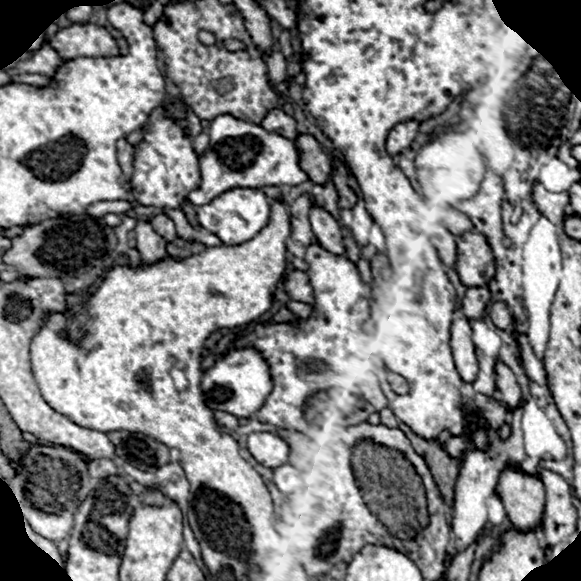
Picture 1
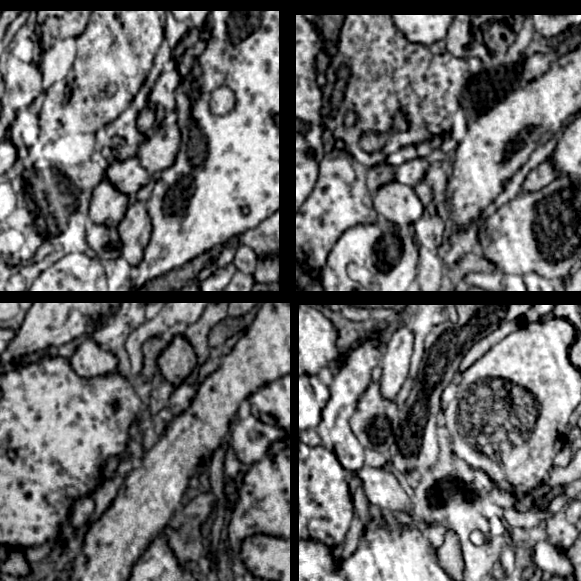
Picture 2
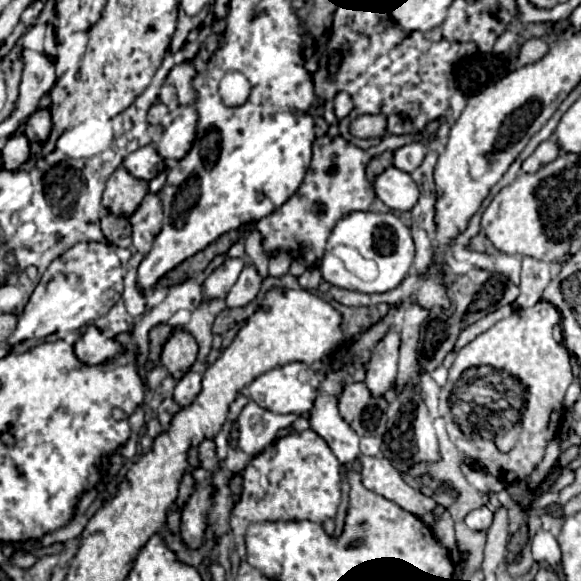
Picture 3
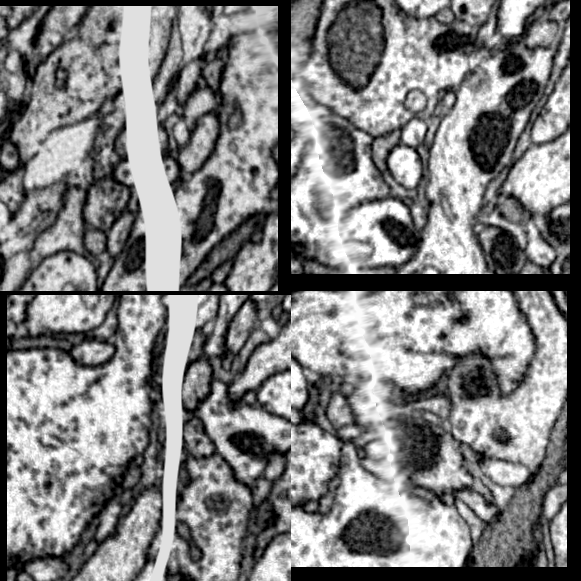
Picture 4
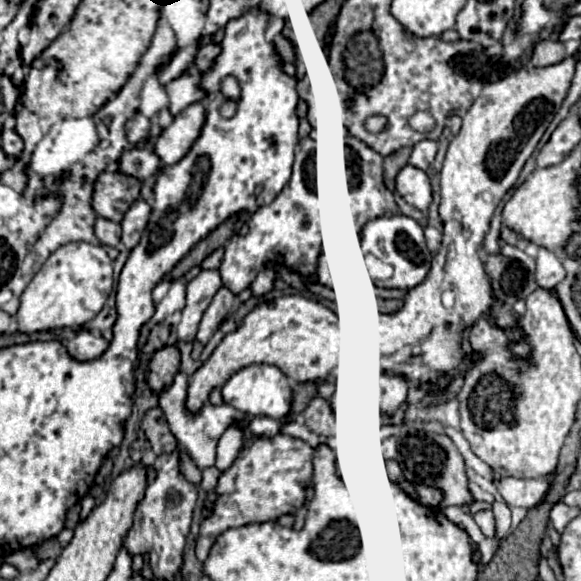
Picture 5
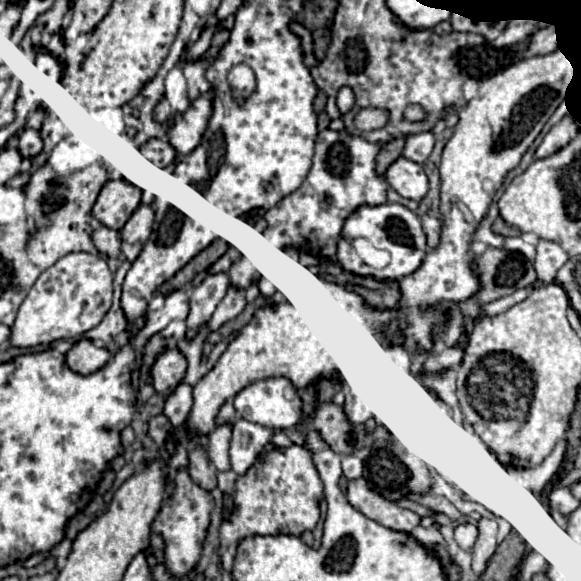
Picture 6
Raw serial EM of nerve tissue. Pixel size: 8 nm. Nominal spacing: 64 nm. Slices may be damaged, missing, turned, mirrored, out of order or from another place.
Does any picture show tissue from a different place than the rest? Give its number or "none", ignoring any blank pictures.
none

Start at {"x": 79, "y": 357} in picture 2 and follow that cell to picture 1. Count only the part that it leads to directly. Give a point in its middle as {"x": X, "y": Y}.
{"x": 401, "y": 137}

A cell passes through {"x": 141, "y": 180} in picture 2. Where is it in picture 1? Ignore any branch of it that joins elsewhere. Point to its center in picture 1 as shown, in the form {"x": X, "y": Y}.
{"x": 474, "y": 303}

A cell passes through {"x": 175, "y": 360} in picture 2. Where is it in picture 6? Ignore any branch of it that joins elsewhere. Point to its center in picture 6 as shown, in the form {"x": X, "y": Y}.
{"x": 171, "y": 368}

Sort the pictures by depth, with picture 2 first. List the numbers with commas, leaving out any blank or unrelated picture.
2, 3, 6, 5, 4, 1

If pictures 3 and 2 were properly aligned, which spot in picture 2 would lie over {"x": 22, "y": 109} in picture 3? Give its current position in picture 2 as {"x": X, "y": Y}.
{"x": 10, "y": 120}

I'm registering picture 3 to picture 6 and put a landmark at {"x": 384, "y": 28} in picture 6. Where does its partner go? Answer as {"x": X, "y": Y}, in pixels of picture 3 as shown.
{"x": 379, "y": 33}

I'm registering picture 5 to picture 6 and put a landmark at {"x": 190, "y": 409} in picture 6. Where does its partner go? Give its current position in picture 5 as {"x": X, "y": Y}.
{"x": 181, "y": 400}

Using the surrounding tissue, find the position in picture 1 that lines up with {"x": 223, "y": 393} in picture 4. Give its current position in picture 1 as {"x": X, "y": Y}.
{"x": 291, "y": 175}

